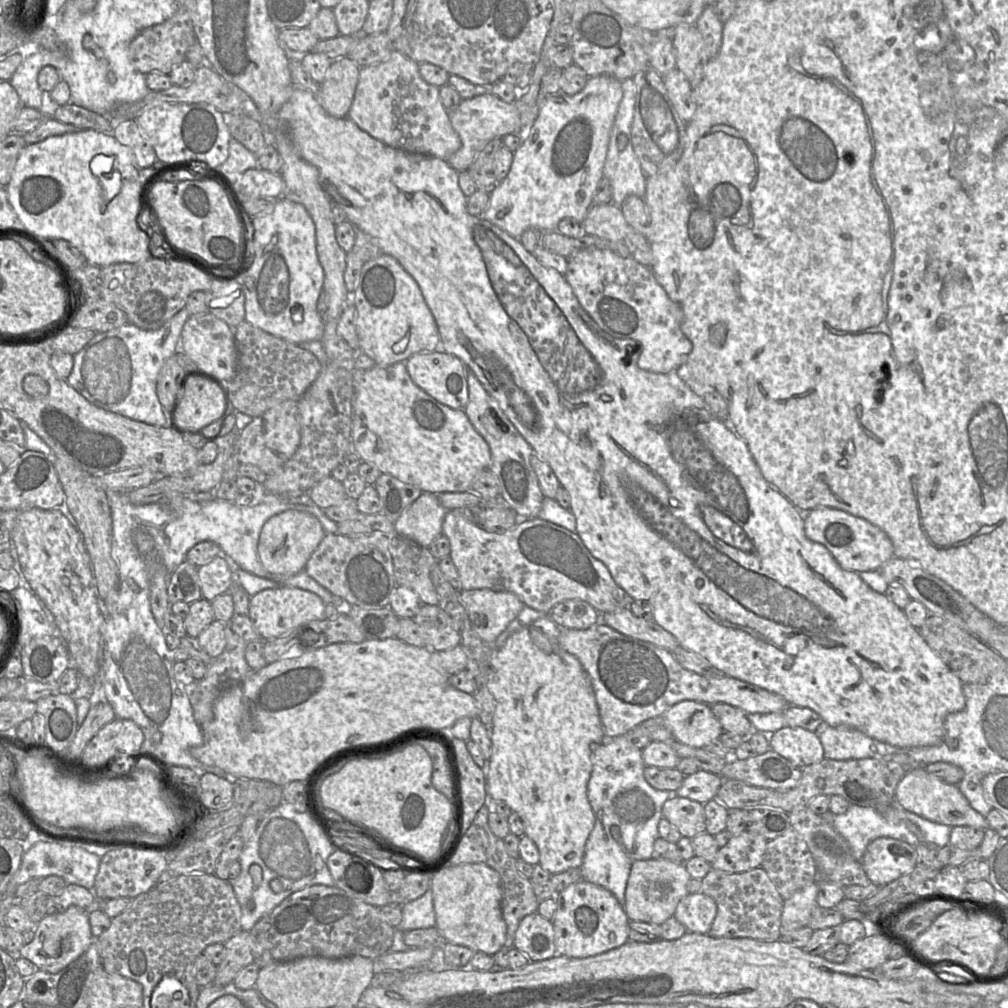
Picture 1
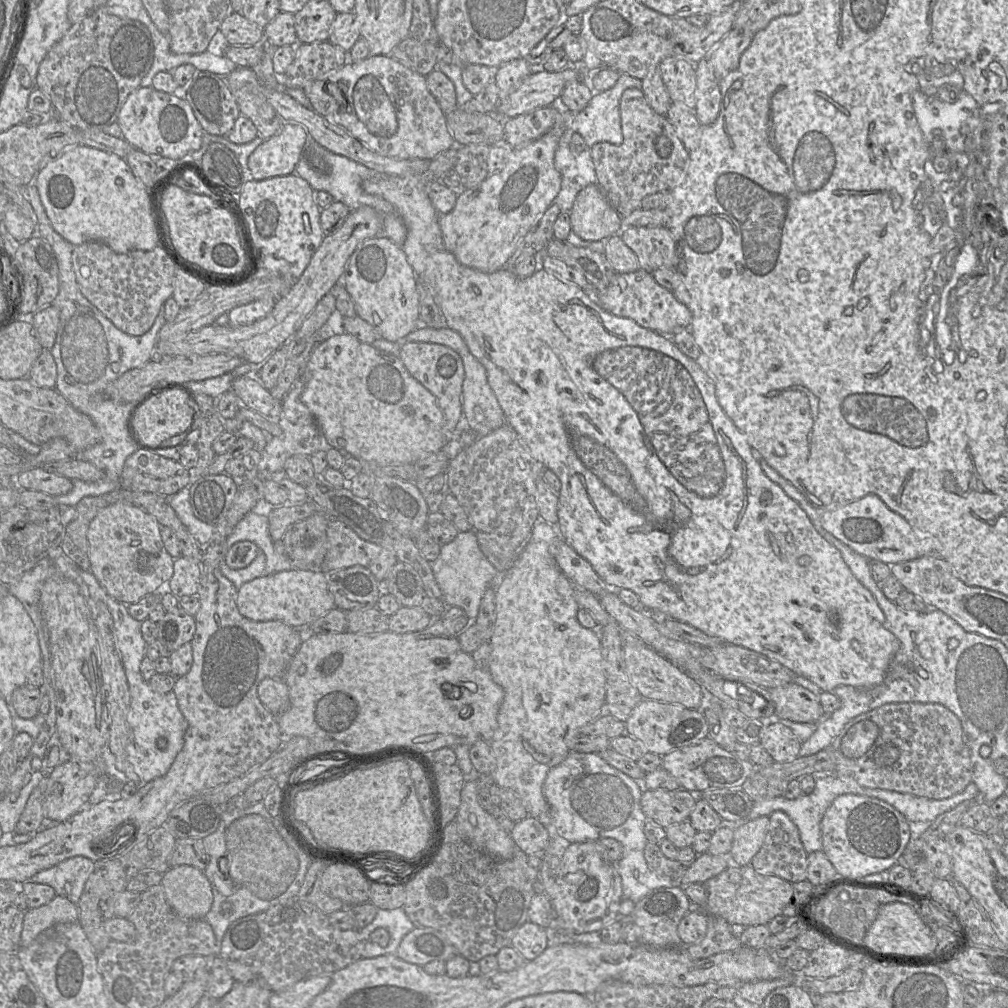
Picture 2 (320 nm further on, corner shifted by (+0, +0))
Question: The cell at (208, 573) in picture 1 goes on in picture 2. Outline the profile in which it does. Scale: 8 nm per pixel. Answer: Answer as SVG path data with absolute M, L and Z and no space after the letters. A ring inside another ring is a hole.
M179 557L174 560L174 573L169 581L171 593L179 599L197 595L200 588L201 560Z

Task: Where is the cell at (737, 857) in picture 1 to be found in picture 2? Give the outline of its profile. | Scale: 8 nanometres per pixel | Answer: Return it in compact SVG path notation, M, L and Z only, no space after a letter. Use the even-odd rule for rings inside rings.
M730 852L725 855L699 854L681 878L682 885L704 883L732 865Z

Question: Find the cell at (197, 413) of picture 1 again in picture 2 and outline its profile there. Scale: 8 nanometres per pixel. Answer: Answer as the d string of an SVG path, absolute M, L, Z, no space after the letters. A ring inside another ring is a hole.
M170 389L149 398L138 407L129 420L128 430L136 442L155 449L163 441L186 431L193 423L194 414L195 407L187 393L182 389Z

